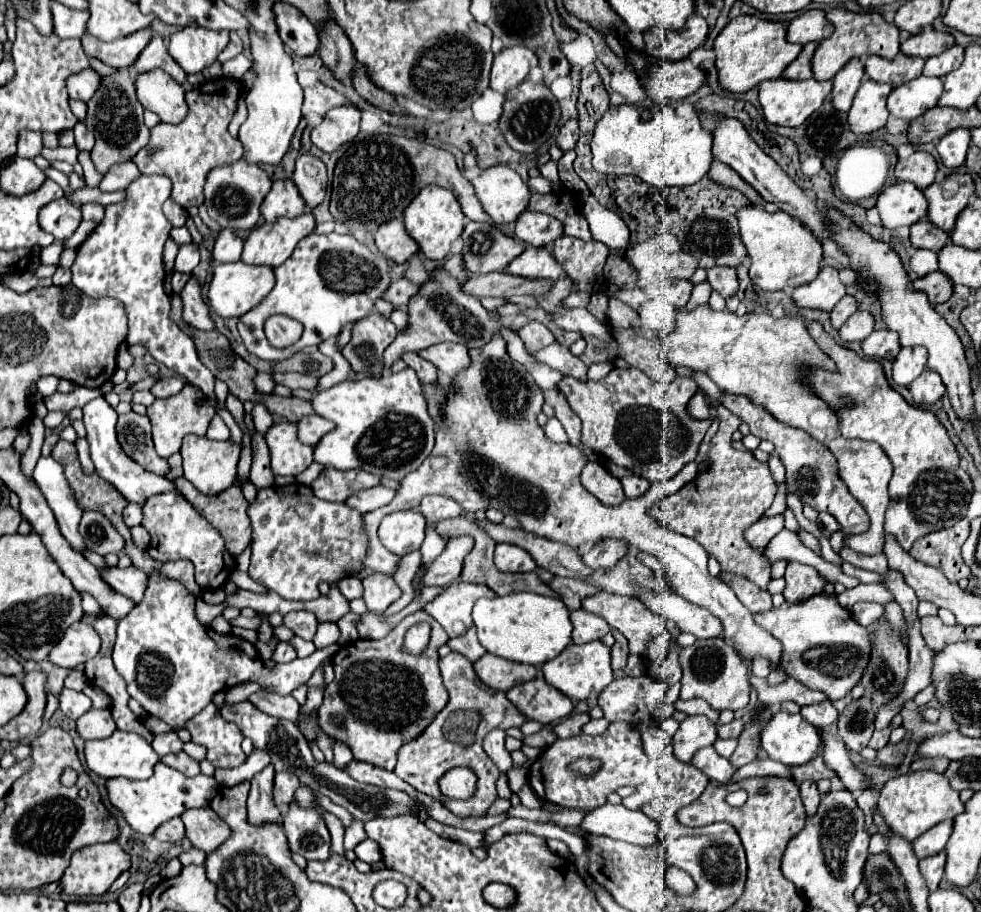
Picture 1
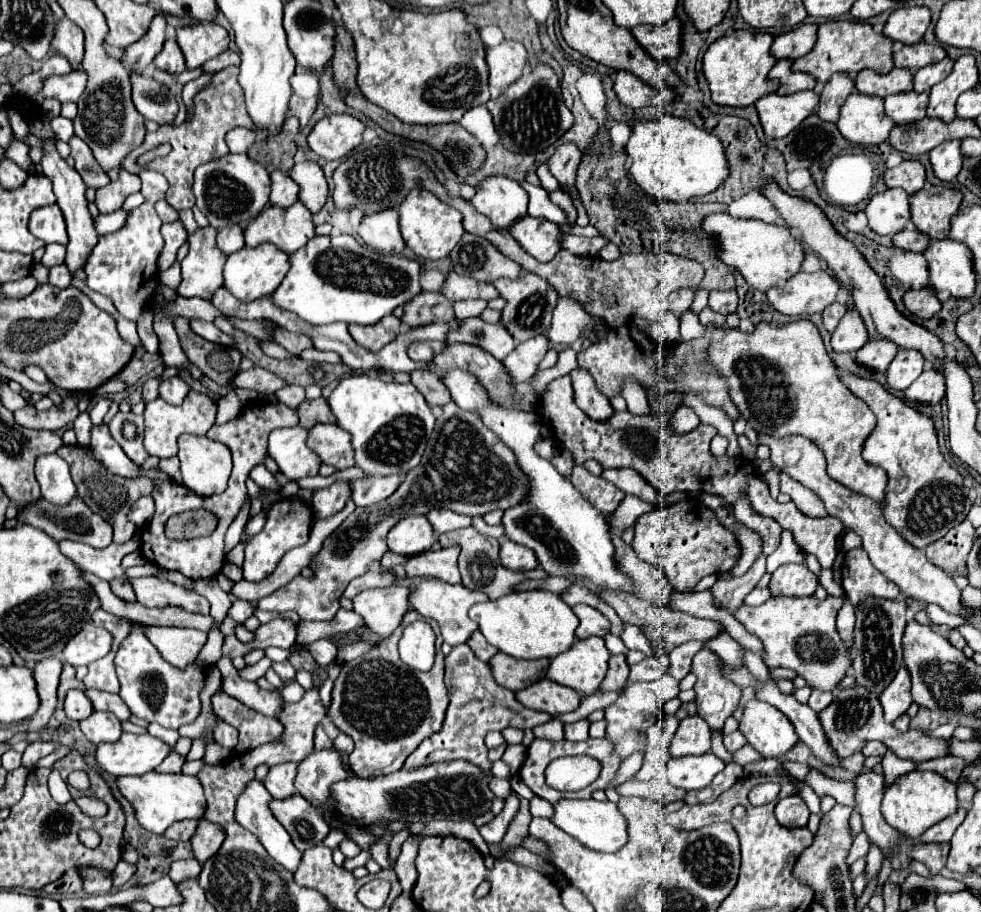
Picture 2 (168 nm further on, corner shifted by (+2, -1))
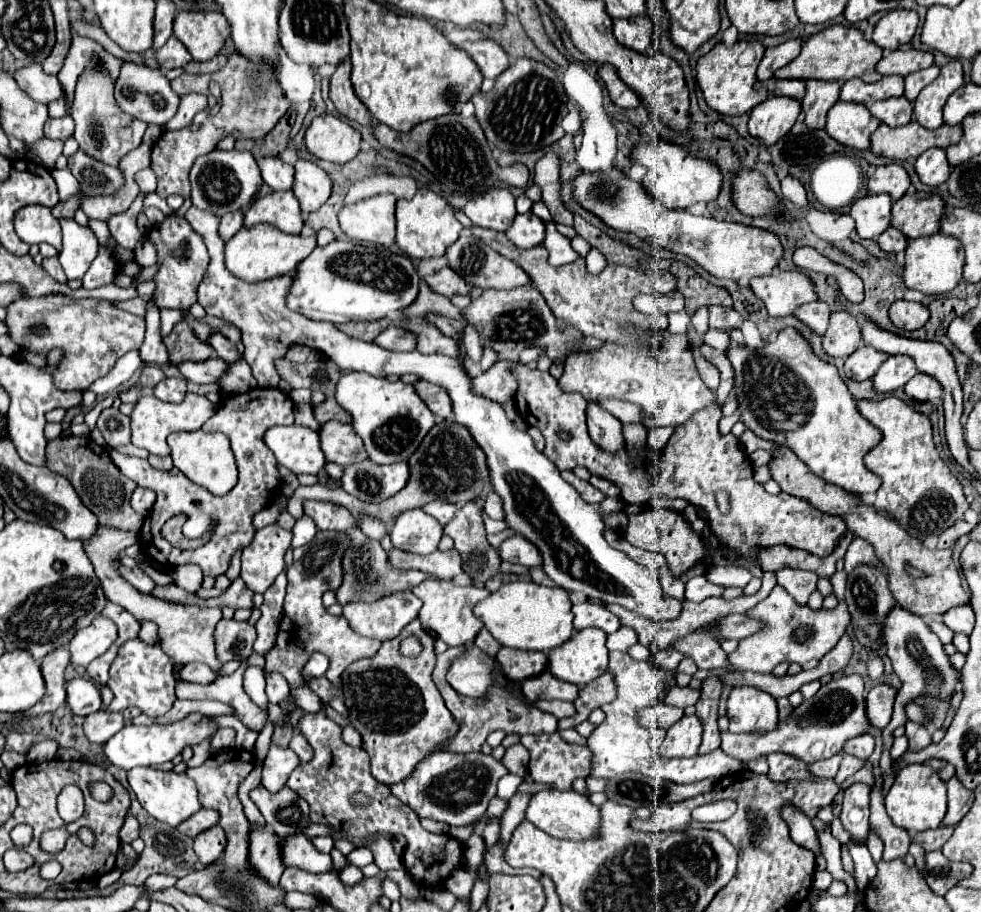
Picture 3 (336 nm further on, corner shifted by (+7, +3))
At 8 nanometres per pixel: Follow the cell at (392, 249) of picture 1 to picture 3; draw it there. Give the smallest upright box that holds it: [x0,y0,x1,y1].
[338,195,394,245]

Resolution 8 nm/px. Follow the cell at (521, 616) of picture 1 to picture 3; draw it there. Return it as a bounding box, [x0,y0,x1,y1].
[474,581,574,653]

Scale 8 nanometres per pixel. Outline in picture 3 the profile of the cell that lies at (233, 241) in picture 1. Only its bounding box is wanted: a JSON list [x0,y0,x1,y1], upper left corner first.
[220,211,244,241]

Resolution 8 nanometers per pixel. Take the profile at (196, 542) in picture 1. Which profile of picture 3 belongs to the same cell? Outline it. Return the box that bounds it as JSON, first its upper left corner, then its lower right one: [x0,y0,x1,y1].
[110,387,294,577]

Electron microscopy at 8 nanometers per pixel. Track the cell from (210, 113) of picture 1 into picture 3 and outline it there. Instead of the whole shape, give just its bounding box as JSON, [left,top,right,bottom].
[150,51,290,199]

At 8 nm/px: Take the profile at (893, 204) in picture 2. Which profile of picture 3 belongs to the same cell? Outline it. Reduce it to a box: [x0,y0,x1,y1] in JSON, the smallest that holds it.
[850,195,890,239]

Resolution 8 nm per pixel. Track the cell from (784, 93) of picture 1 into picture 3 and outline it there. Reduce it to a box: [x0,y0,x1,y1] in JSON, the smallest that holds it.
[748,95,800,147]

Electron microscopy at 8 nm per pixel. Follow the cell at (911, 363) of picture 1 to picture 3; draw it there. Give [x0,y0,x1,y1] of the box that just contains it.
[872,355,916,393]

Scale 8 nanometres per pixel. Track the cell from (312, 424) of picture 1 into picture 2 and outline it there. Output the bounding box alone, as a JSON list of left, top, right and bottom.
[307,425,355,469]

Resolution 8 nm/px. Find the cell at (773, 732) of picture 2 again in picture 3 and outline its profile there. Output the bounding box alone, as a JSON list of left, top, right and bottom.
[726,687,778,731]

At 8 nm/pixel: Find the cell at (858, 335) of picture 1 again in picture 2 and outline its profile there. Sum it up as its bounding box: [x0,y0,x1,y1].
[831,309,869,353]

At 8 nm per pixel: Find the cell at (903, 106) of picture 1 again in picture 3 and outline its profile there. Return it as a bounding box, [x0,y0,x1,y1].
[868,97,912,127]

